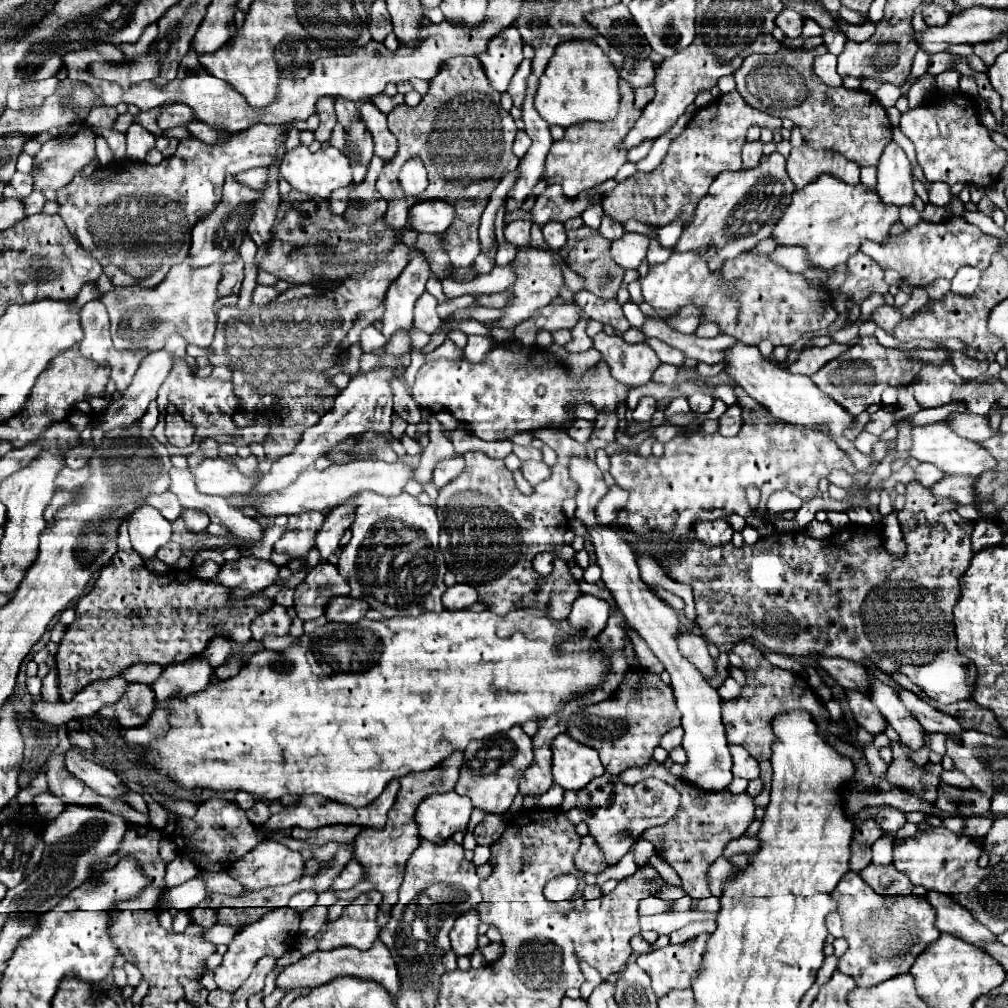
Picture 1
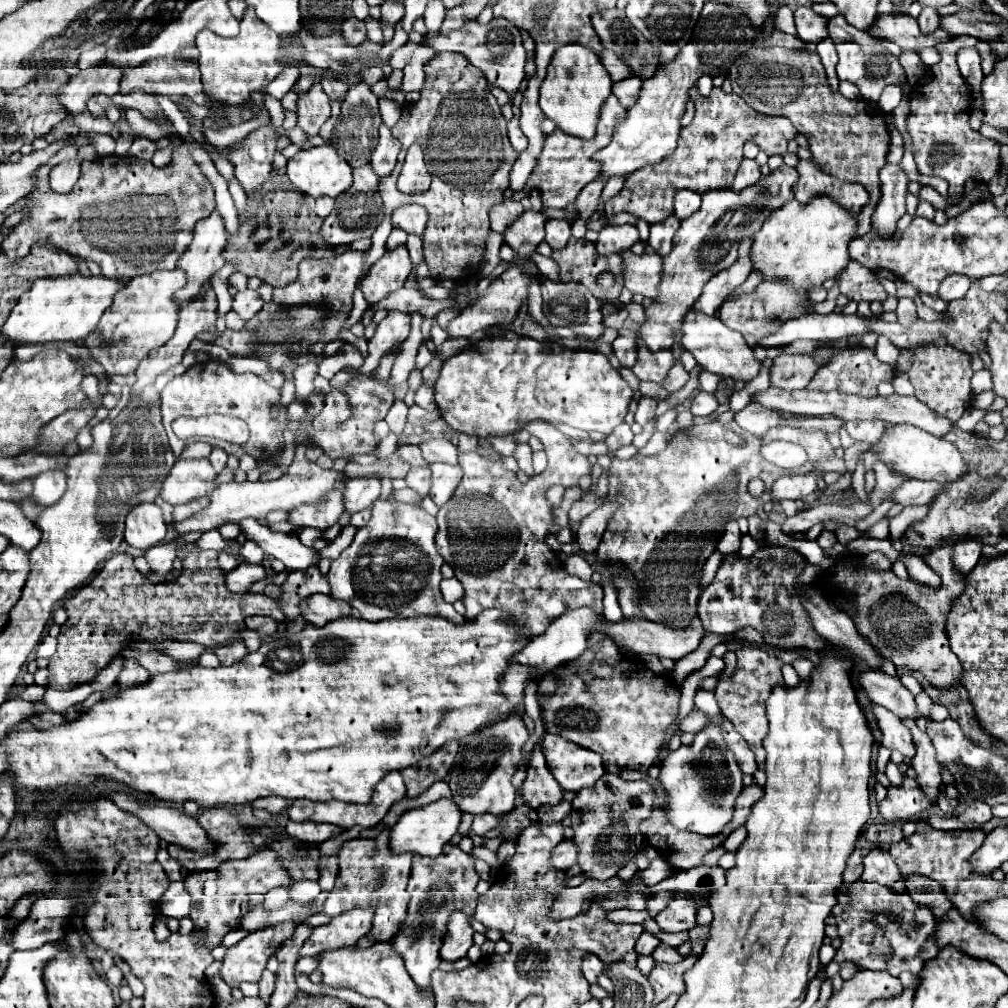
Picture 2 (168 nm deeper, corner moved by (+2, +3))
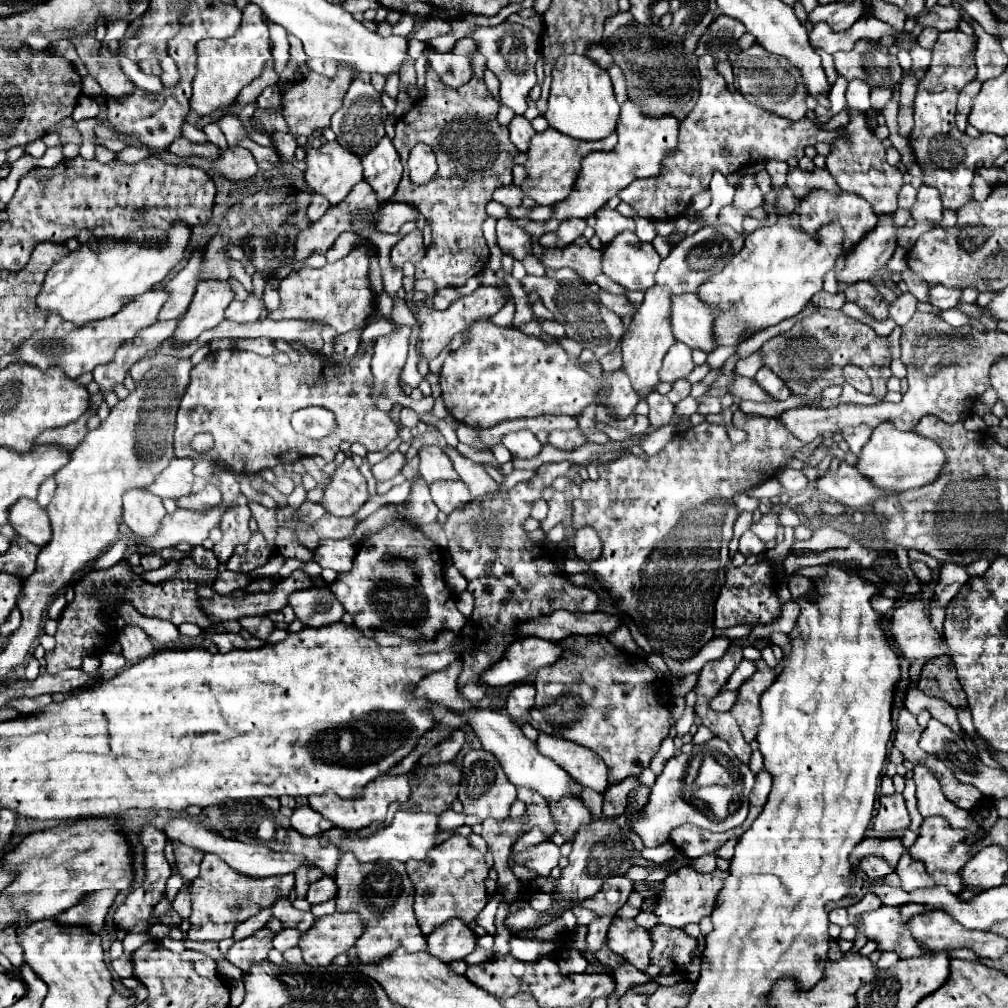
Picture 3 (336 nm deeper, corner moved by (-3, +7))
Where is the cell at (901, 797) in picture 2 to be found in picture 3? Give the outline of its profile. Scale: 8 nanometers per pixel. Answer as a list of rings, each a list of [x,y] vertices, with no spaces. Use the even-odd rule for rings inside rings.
[[[900,793],[880,797],[878,815],[874,817],[876,835],[886,835],[898,829],[906,829],[908,825],[910,825],[910,817],[904,805],[904,797]]]

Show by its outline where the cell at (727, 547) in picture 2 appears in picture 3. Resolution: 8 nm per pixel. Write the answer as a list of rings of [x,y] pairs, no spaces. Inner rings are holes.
[[[746,531],[742,537],[740,537],[740,547],[738,551],[744,555],[744,557],[750,557],[750,555],[762,555],[766,551],[766,543],[762,539],[758,539],[752,531]]]

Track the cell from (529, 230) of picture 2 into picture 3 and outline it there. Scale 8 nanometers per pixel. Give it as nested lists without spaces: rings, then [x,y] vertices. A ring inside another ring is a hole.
[[[498,219],[498,223],[496,223],[496,243],[502,249],[502,253],[512,255],[518,261],[522,261],[526,255],[532,253],[530,237],[510,219]]]

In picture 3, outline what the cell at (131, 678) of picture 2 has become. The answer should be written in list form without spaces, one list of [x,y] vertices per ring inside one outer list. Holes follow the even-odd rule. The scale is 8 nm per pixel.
[[[126,625],[120,631],[118,641],[122,645],[122,653],[124,655],[132,655],[134,659],[136,657],[142,659],[142,657],[148,657],[148,655],[154,655],[156,653],[150,637],[140,627],[134,627],[134,625]]]

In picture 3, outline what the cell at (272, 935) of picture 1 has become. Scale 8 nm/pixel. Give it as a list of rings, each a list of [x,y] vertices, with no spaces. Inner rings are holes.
[[[264,927],[260,929],[256,935],[236,941],[230,951],[228,951],[228,961],[232,965],[236,965],[238,969],[242,969],[244,973],[248,973],[248,969],[260,961],[264,961],[268,957],[268,951],[272,949],[272,933]]]

